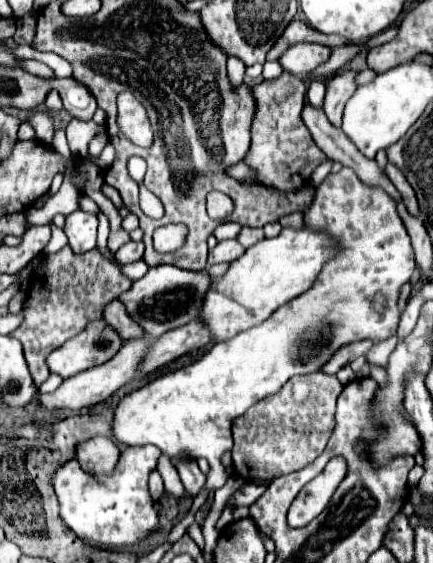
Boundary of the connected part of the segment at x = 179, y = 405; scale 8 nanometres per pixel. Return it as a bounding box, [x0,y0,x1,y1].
[114,168,416,508]

